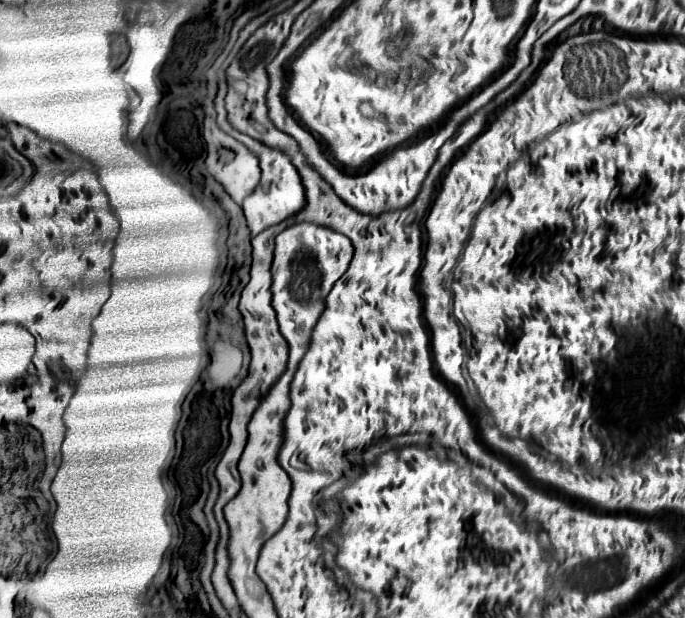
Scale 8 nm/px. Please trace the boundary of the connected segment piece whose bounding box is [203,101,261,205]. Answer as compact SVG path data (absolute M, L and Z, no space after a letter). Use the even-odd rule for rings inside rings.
M205 101L203 103L203 109L205 109L205 121L203 121L203 137L205 137L205 143L207 143L207 171L223 185L223 189L231 195L231 199L241 205L241 201L253 193L253 189L259 185L259 177L261 177L261 169L259 169L259 161L257 161L257 155L253 151L249 151L245 145L241 145L237 139L229 137L227 133L223 133L215 121L215 109L213 105L209 107L209 103Z

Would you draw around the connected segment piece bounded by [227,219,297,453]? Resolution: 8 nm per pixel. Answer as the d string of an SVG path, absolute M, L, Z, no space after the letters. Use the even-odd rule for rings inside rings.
M283 221L275 227L265 229L263 233L259 233L257 237L253 237L253 267L251 267L251 279L247 283L247 287L241 293L241 303L239 303L239 311L243 315L245 321L245 335L247 335L247 343L251 349L251 367L249 367L249 377L235 389L233 393L233 413L231 413L231 423L229 423L229 433L231 433L231 445L227 447L227 451L241 451L245 449L245 441L247 441L247 423L251 421L251 415L255 413L257 405L261 403L263 395L269 393L269 389L277 383L277 379L281 377L281 373L285 371L287 359L289 359L289 345L283 339L283 335L279 333L277 327L277 319L275 319L275 309L271 307L271 263L273 263L273 237L277 233L281 233L281 229L287 229L289 225L293 225L297 221Z

